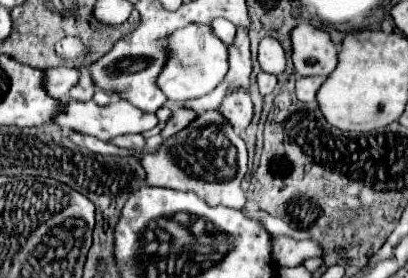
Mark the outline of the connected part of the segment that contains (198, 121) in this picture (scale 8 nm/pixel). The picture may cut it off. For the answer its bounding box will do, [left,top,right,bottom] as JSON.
[69,111,247,209]

